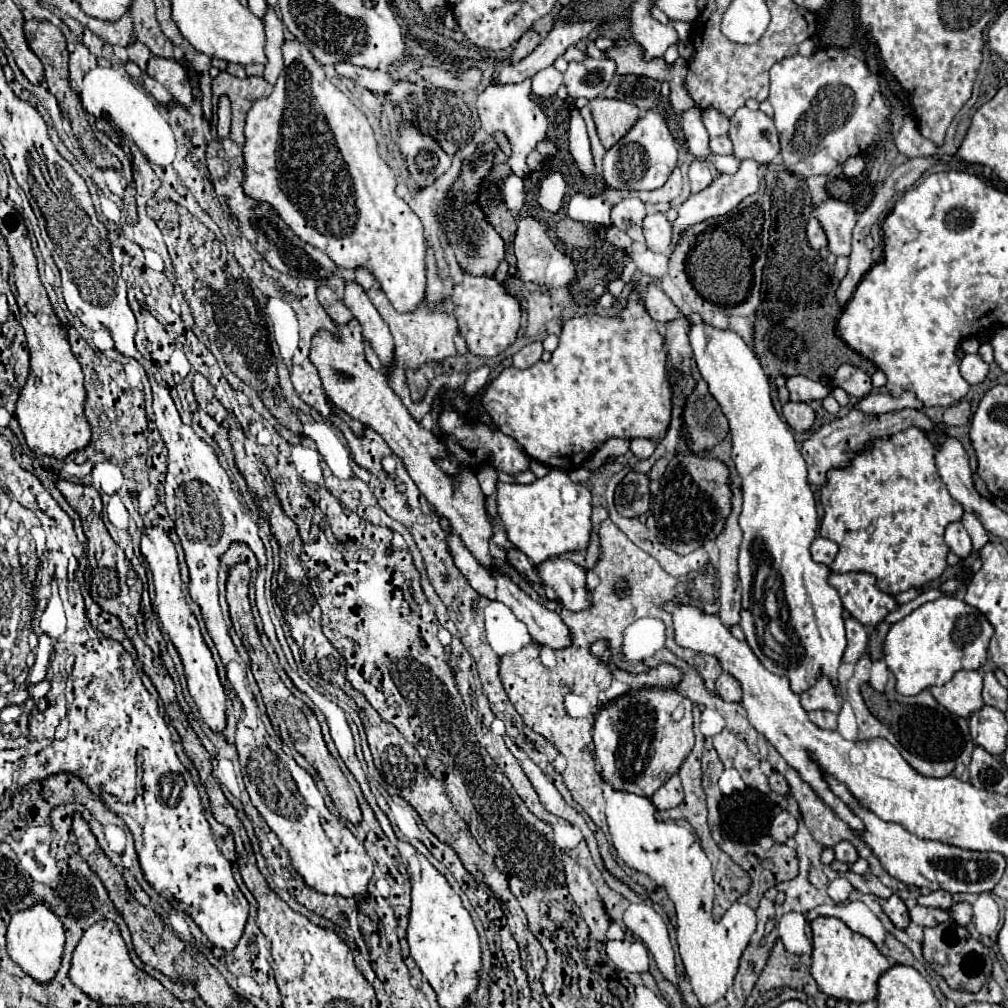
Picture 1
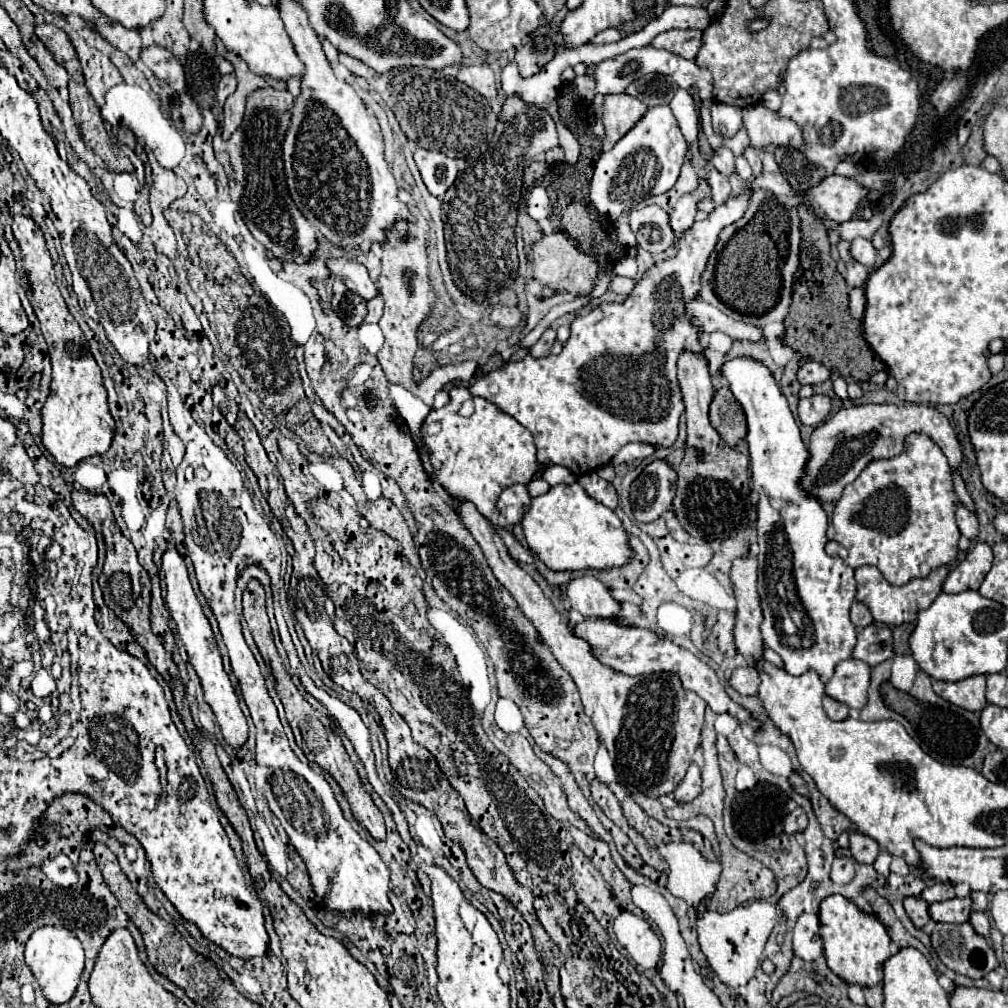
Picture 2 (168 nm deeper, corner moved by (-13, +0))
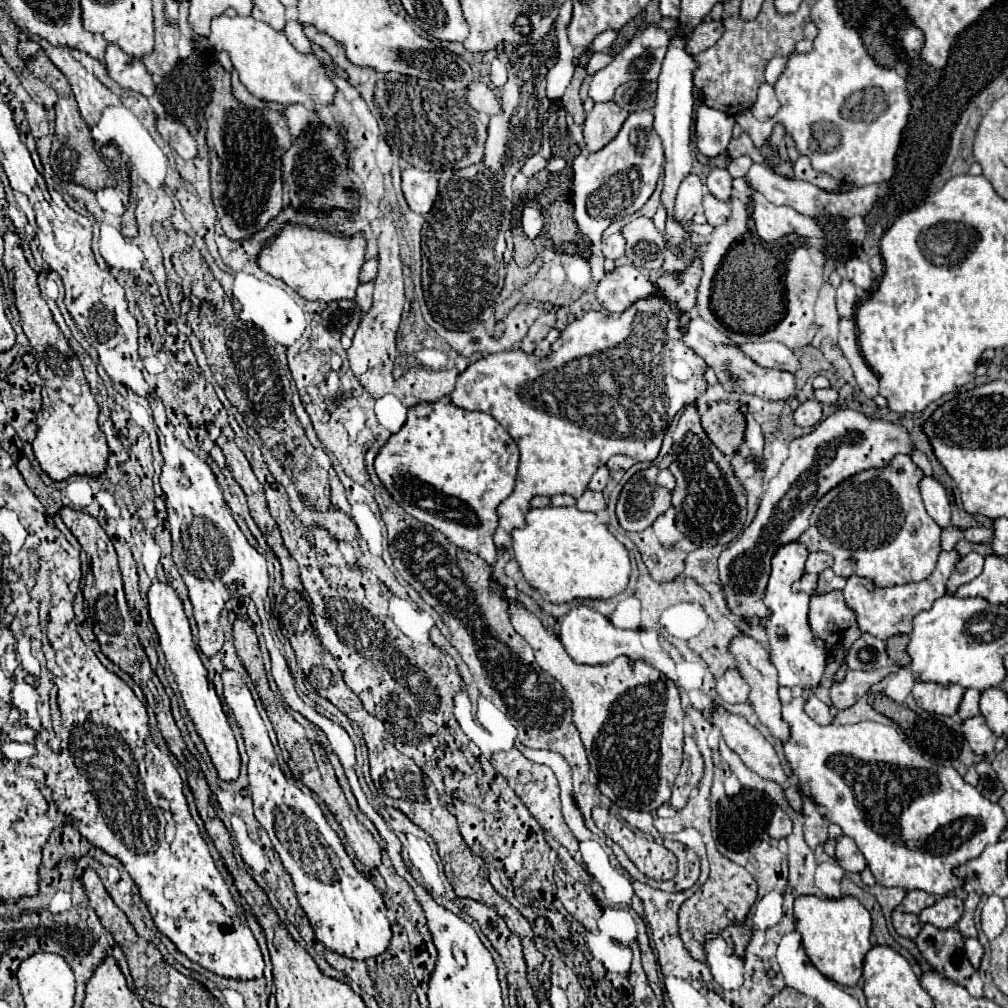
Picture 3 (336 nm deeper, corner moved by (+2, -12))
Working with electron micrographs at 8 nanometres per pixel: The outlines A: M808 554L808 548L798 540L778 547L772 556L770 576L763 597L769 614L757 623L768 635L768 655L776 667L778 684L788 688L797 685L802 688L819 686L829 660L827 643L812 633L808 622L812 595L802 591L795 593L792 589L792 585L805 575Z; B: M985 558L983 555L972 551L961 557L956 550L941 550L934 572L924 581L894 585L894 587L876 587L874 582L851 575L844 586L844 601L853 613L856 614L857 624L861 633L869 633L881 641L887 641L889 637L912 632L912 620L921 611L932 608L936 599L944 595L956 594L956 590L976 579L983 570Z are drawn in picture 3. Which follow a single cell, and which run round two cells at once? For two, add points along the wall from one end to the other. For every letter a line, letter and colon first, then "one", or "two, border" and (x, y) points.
A: one
B: two, border (961, 557), (955, 563), (952, 572), (945, 582), (945, 591), (947, 593)

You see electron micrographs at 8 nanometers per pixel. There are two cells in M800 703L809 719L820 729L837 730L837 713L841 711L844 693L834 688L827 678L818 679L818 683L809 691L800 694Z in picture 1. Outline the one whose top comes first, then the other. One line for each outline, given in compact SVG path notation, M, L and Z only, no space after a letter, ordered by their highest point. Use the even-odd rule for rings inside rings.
M821 678L814 687L801 693L799 697L804 711L822 710L837 714L841 711L844 693L839 687L831 686L827 678Z
M809 711L809 719L820 729L837 730L837 714L830 711Z

